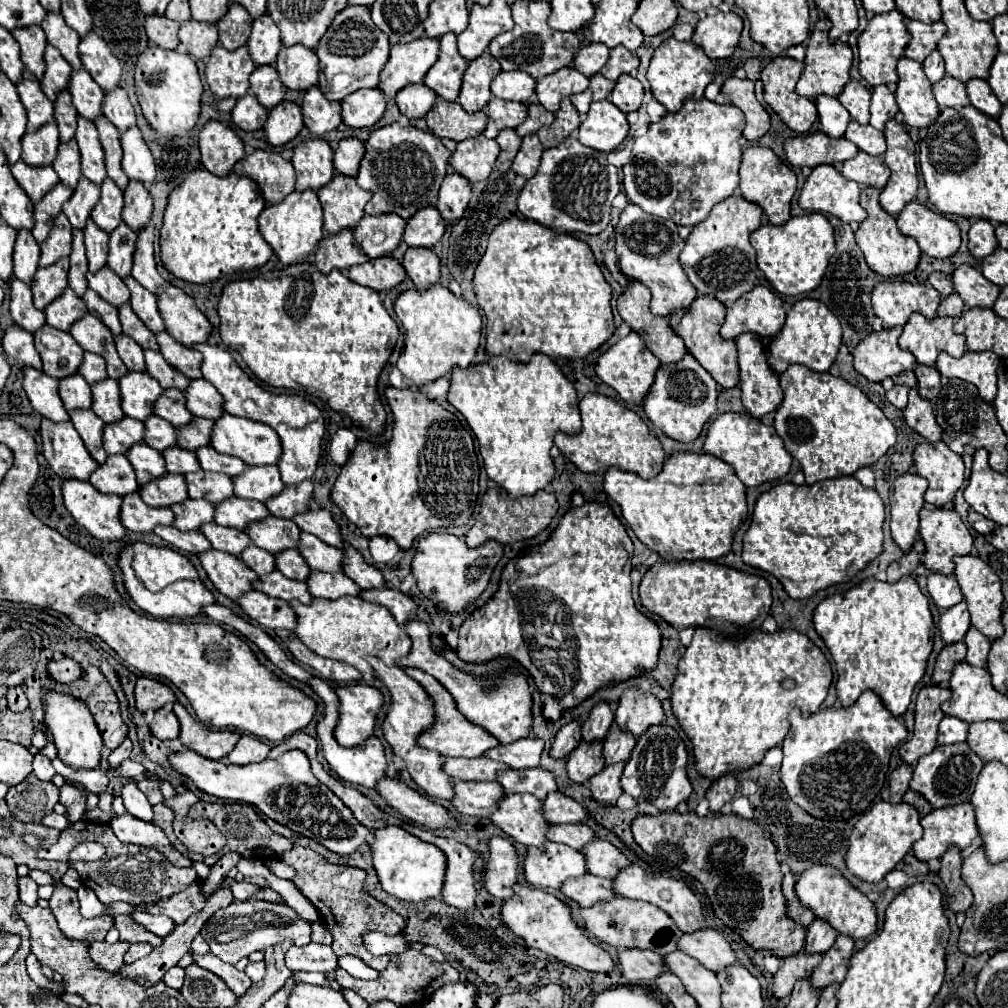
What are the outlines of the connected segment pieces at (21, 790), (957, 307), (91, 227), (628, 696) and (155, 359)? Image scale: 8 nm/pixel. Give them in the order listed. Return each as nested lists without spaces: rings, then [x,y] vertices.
[[[28,775],[20,785],[10,787],[6,803],[10,813],[24,823],[40,823],[44,815],[54,811],[60,789],[52,781],[40,781],[36,775]]]
[[[952,293],[952,295],[948,295],[948,297],[942,299],[942,303],[938,307],[938,315],[940,317],[946,317],[946,315],[958,317],[964,309],[966,309],[966,305],[964,305],[964,301],[960,301],[960,295]]]
[[[90,219],[84,229],[84,245],[86,245],[86,257],[90,263],[90,271],[96,273],[106,267],[108,257],[108,233],[98,229],[94,221]]]
[[[630,687],[622,693],[616,707],[616,725],[640,737],[650,725],[664,721],[662,701],[656,695],[644,693],[636,687]]]
[[[144,351],[146,355],[146,369],[148,373],[164,387],[164,389],[188,389],[188,377],[180,375],[178,369],[166,363],[166,359],[160,353],[154,351]]]

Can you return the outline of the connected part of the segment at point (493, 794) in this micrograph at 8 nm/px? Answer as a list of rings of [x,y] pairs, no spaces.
[[[456,781],[454,807],[474,817],[490,817],[504,799],[504,787],[498,781]]]

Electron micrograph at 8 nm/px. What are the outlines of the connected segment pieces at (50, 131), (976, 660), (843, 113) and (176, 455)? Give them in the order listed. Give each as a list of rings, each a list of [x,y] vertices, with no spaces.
[[[56,123],[40,127],[38,133],[24,133],[22,137],[22,161],[30,167],[48,167],[54,163],[58,153],[60,137]]]
[[[968,629],[966,637],[964,637],[966,645],[968,645],[968,655],[966,661],[970,665],[978,665],[978,667],[986,667],[986,659],[988,659],[988,651],[990,651],[990,643],[988,637],[984,637],[978,629]]]
[[[820,95],[816,97],[816,107],[822,123],[822,131],[830,137],[844,137],[846,125],[850,123],[850,113],[844,109],[844,105],[836,97]]]
[[[172,447],[172,449],[166,449],[162,455],[164,455],[164,459],[166,459],[166,467],[168,467],[170,473],[186,475],[186,473],[200,471],[200,463],[196,461],[194,453],[186,451],[186,449]]]

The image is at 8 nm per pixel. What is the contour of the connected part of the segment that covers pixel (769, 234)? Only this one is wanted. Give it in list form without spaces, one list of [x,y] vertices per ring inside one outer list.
[[[806,213],[788,219],[784,225],[766,223],[750,235],[758,255],[758,267],[764,271],[770,285],[782,295],[800,295],[816,289],[824,269],[834,253],[834,227],[820,213]]]

